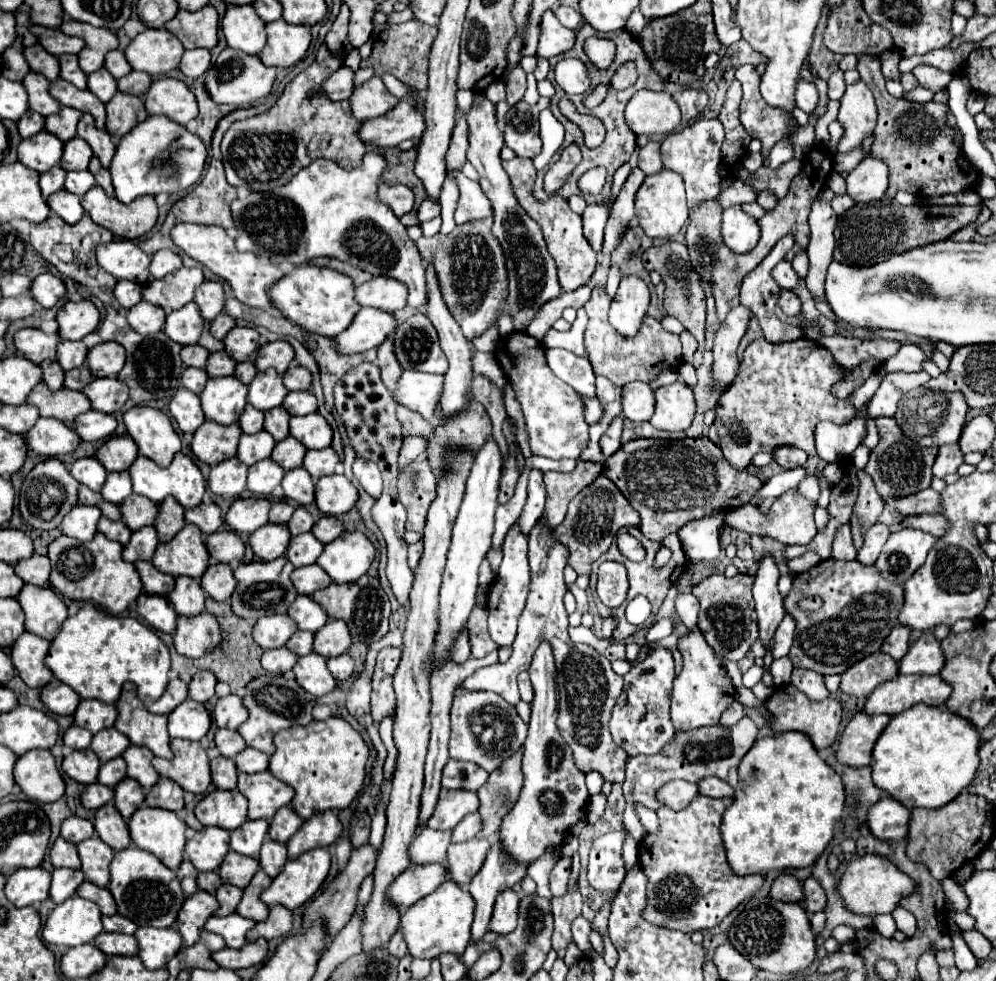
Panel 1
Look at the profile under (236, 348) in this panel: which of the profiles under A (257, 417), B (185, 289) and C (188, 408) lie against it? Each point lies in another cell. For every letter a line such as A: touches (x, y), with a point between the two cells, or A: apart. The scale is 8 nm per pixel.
A: apart
B: apart
C: apart

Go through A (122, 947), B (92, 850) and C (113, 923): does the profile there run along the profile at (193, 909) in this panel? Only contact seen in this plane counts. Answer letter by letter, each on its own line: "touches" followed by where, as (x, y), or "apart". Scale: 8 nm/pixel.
A: apart
B: apart
C: apart

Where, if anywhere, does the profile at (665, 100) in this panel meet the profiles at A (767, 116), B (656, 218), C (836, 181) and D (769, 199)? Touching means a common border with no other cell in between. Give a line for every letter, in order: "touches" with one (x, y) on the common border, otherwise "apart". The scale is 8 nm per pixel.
A: apart
B: apart
C: apart
D: apart

